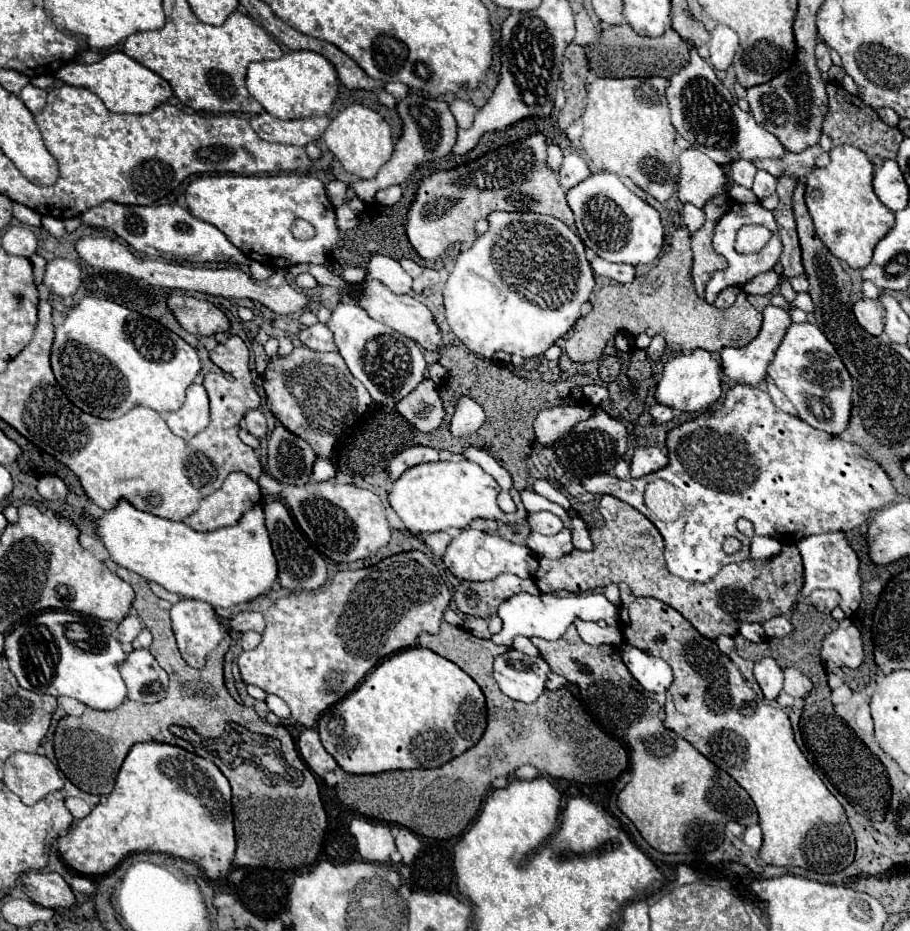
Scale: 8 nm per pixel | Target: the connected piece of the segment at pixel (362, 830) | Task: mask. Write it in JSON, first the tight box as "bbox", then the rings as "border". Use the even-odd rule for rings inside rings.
{"bbox":[350,819,396,863],"border":[[[352,819],[350,833],[356,839],[358,853],[372,863],[388,863],[390,853],[396,849],[390,827],[368,819]]]}

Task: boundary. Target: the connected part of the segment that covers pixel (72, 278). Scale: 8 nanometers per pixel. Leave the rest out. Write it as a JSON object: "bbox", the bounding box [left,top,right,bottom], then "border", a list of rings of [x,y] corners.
{"bbox":[44,259,80,297],"border":[[[52,259],[46,265],[46,273],[44,273],[44,285],[60,297],[68,297],[74,295],[78,285],[80,285],[80,269],[76,263],[68,261],[68,259]]]}

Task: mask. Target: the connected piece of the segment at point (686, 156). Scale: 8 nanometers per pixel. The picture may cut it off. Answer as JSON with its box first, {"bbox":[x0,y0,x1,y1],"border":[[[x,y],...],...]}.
{"bbox":[680,149,728,207],"border":[[[686,149],[680,153],[680,191],[682,203],[694,203],[704,207],[714,197],[726,191],[728,171],[720,163],[712,161],[698,149]]]}

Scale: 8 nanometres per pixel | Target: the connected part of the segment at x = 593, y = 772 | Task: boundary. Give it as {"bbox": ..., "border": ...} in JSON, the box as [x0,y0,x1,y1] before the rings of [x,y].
{"bbox":[334,621,628,839],"border":[[[446,621],[442,623],[442,627],[436,635],[422,633],[418,637],[418,643],[422,647],[432,649],[434,653],[440,653],[448,661],[460,665],[460,669],[464,669],[480,685],[482,693],[486,695],[486,705],[488,705],[488,727],[486,727],[482,739],[472,749],[468,749],[468,753],[454,757],[452,761],[448,761],[448,765],[442,765],[436,769],[412,769],[412,771],[384,771],[384,773],[376,773],[376,775],[352,775],[352,773],[346,773],[340,767],[336,767],[334,773],[338,777],[338,783],[336,783],[338,799],[342,803],[346,803],[348,807],[352,807],[354,811],[358,811],[360,815],[376,819],[376,821],[404,825],[406,829],[410,829],[412,833],[422,835],[422,837],[452,839],[452,837],[458,837],[468,827],[468,823],[472,823],[472,819],[476,817],[476,813],[480,809],[482,797],[488,791],[488,787],[492,785],[492,781],[496,777],[514,775],[514,771],[526,763],[538,767],[542,773],[546,773],[550,777],[576,779],[580,783],[612,781],[612,779],[618,779],[620,773],[628,767],[628,755],[626,755],[624,747],[618,741],[614,741],[612,737],[608,737],[606,733],[602,733],[594,725],[594,721],[584,711],[580,701],[566,687],[556,689],[556,691],[546,689],[538,697],[538,701],[532,705],[526,705],[526,703],[520,703],[520,701],[506,697],[500,691],[500,687],[496,685],[496,679],[492,677],[492,659],[500,653],[506,653],[508,647],[494,645],[492,641],[486,641],[486,639],[478,639],[472,633],[468,633],[466,629],[448,625]]]}

